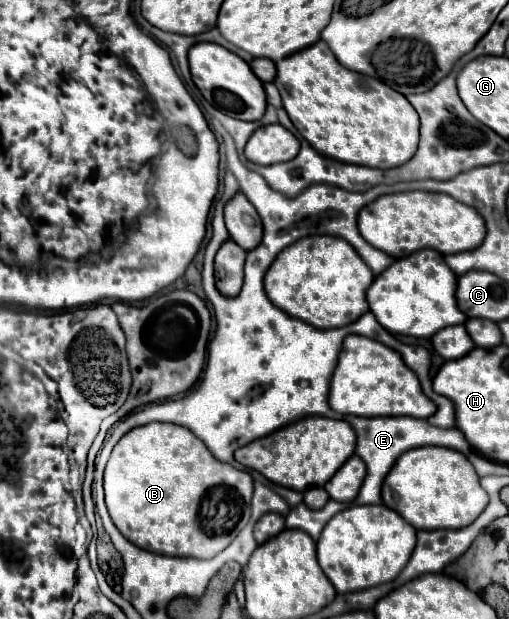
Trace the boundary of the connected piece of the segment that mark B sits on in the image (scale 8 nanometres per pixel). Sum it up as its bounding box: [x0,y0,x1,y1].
[105,422,253,558]

